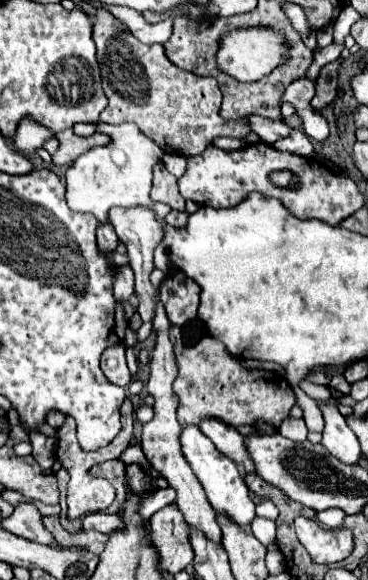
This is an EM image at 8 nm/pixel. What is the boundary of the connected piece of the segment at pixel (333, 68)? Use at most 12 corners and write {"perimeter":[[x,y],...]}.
{"perimeter":[[343,57],[325,65],[317,77],[313,107],[323,111],[337,97]]}

